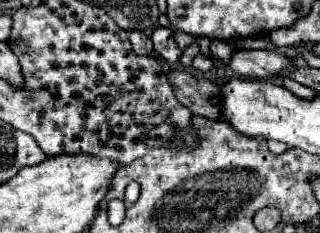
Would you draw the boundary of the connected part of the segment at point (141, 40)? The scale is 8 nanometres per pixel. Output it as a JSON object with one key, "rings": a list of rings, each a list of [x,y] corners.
{"rings":[[[142,31],[130,33],[130,43],[132,43],[132,49],[134,49],[136,55],[152,55],[154,53],[150,37],[146,33],[142,33]]]}

